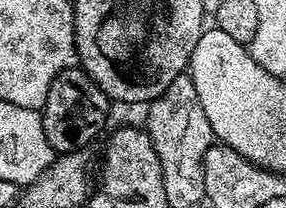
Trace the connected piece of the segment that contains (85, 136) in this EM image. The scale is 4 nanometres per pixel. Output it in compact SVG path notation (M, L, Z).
M81 68L60 72L52 80L48 100L42 105L40 117L48 144L59 155L85 151L85 146L106 126L110 114L111 99L86 75Z

